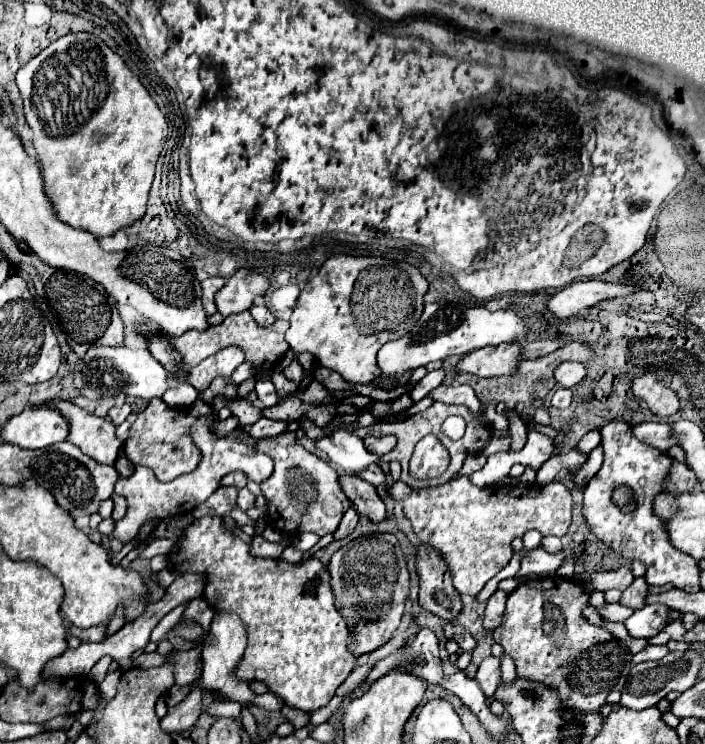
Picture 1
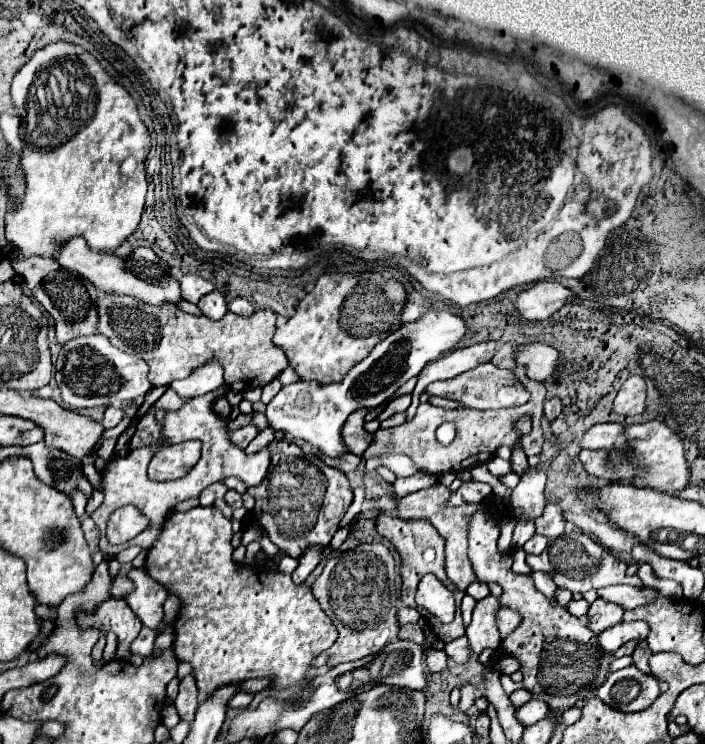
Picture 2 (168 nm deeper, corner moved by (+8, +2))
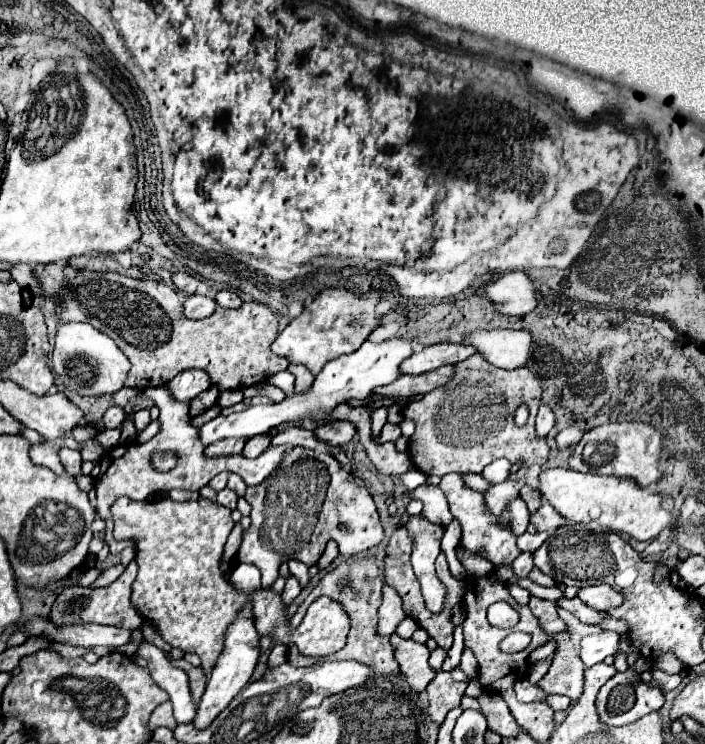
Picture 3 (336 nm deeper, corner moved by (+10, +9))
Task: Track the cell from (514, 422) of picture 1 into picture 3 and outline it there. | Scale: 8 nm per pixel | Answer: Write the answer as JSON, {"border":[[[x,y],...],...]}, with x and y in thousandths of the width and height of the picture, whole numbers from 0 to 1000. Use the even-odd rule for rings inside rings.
{"border":[[[745,652],[738,659],[738,668],[746,676],[753,691],[759,690],[767,681],[766,663],[753,653]]]}

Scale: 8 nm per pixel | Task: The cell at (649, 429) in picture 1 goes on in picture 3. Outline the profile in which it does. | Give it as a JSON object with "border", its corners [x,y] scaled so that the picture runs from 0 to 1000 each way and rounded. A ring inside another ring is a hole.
{"border":[[[809,573],[809,575],[794,578],[786,591],[789,591],[789,599],[791,599],[794,605],[800,605],[800,602],[806,602],[806,599],[811,599],[811,597],[820,597],[820,591],[826,589],[826,583],[828,583],[826,578]]]}

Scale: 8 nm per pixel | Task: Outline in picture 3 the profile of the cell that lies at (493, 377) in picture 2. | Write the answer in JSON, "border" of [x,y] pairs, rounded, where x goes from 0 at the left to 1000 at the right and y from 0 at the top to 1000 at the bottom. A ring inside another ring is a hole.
{"border":[[[624,492],[621,497],[610,497],[599,505],[565,505],[553,519],[545,519],[542,524],[530,524],[530,530],[548,532],[548,535],[601,532],[610,524],[630,519],[641,503],[644,503],[641,492]]]}

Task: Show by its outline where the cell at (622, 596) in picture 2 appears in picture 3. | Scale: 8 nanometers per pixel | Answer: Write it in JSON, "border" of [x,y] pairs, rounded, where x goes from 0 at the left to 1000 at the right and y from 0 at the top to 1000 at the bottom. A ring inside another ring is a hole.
{"border":[[[840,785],[820,793],[820,804],[843,820],[862,820],[882,812],[882,798],[862,785]]]}

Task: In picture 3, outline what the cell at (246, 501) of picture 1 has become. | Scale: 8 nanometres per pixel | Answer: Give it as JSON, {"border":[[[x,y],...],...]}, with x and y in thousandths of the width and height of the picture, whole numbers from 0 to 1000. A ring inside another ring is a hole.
{"border":[[[318,656],[318,659],[312,659],[309,661],[309,677],[315,677],[315,680],[323,680],[326,685],[332,685],[335,683],[335,675],[338,675],[338,667],[329,661],[329,659],[323,659],[323,656]]]}

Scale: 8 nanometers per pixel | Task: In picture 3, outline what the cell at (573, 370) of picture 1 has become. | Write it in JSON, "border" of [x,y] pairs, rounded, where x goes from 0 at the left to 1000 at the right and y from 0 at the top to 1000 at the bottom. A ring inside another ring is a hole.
{"border":[[[675,444],[658,449],[655,462],[672,465],[687,484],[718,497],[743,492],[755,470],[755,454],[743,444]]]}

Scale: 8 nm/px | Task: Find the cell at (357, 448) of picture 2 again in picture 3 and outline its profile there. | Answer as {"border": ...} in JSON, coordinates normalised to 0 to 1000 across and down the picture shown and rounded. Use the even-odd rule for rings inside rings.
{"border":[[[468,567],[445,578],[445,586],[468,599],[488,599],[499,591],[502,583],[505,583],[505,575],[496,573],[496,567]]]}

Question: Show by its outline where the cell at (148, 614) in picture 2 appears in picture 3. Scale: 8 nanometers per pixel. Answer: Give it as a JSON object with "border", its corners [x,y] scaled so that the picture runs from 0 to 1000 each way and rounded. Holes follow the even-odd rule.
{"border":[[[165,758],[165,761],[156,761],[156,763],[150,763],[139,777],[136,777],[136,782],[128,788],[128,790],[142,790],[142,788],[156,788],[170,772],[176,769],[176,761],[173,758]]]}

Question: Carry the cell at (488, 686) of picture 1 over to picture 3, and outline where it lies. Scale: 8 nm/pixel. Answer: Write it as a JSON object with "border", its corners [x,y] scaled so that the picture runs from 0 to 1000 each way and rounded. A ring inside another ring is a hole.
{"border":[[[618,903],[616,914],[607,919],[604,933],[607,933],[607,960],[618,976],[627,976],[633,960],[652,949],[652,941],[661,927],[661,914],[658,917],[644,917],[638,903]]]}

